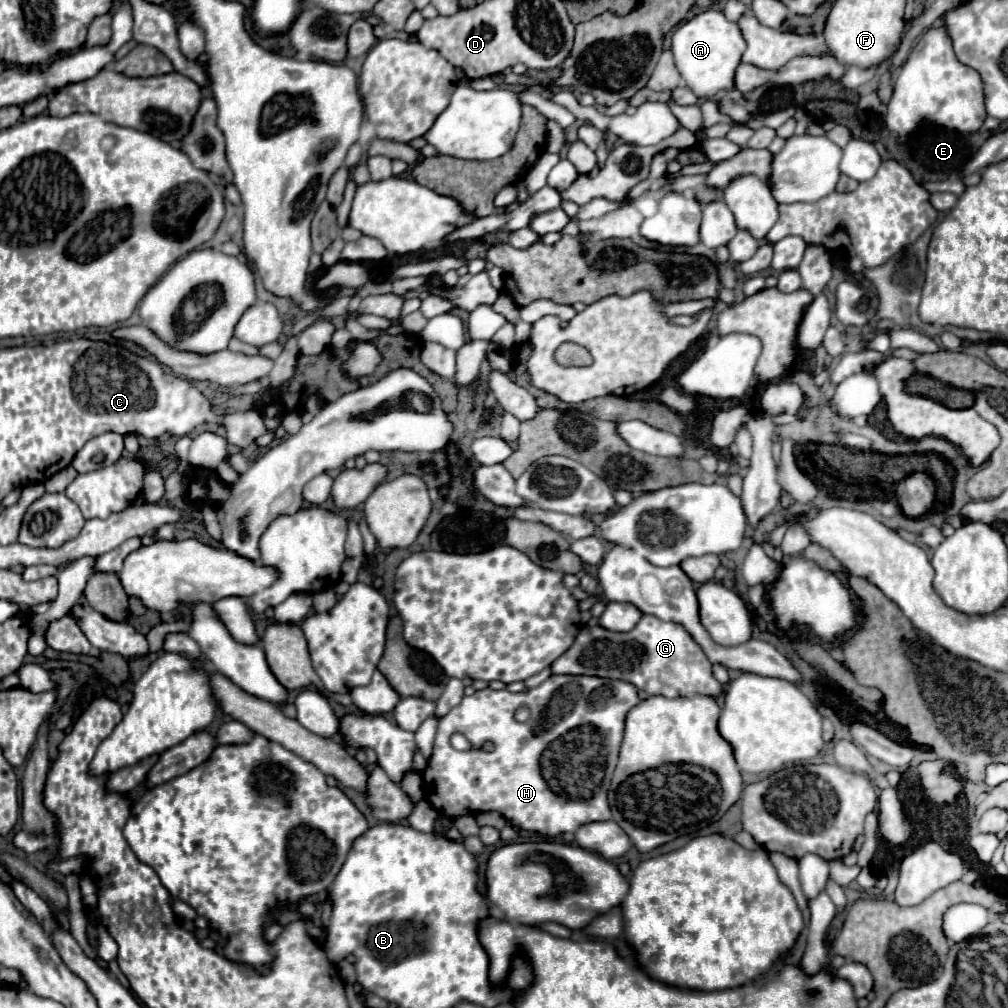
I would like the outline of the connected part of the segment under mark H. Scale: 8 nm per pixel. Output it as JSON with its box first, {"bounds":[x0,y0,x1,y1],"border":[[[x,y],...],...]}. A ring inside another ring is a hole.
{"bounds":[422,676,638,838],"border":[[[550,676],[544,684],[520,694],[484,688],[472,696],[464,696],[456,708],[440,718],[434,752],[422,772],[426,800],[450,820],[466,814],[496,810],[514,828],[538,832],[550,838],[564,832],[576,832],[588,822],[612,820],[606,794],[618,762],[624,718],[638,702],[638,690],[630,682],[596,676]],[[520,706],[530,708],[530,718],[526,722],[518,722],[514,718],[514,712]],[[456,732],[464,734],[474,748],[468,752],[452,748],[450,736]],[[486,740],[494,742],[494,752],[480,750],[480,744]]]}

